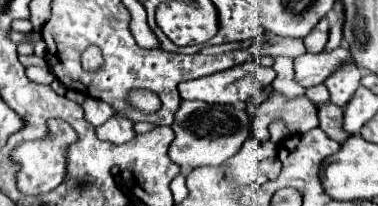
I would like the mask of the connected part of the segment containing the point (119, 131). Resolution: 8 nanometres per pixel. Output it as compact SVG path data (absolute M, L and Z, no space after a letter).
M113 116L104 125L96 127L96 133L100 139L112 141L112 143L124 143L136 135L133 126L132 121Z

